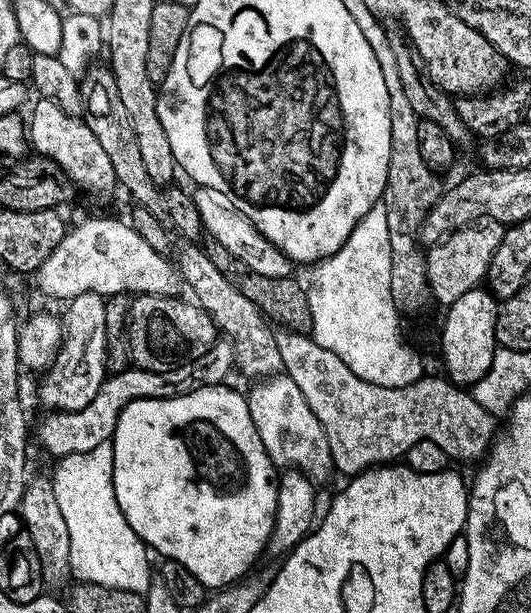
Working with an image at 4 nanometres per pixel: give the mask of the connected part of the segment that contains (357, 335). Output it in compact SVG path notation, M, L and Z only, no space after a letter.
M378 201L372 209L363 216L355 225L355 229L351 229L351 233L347 237L347 241L341 246L334 255L321 260L316 264L313 275L313 291L308 292L309 304L311 305L311 313L313 314L313 329L311 337L321 347L329 348L331 353L335 353L339 357L339 361L343 361L347 365L347 369L351 369L355 373L355 377L363 377L369 380L371 385L386 385L387 377L385 377L385 314L394 310L393 299L391 298L391 233L387 227L387 209L384 202Z

